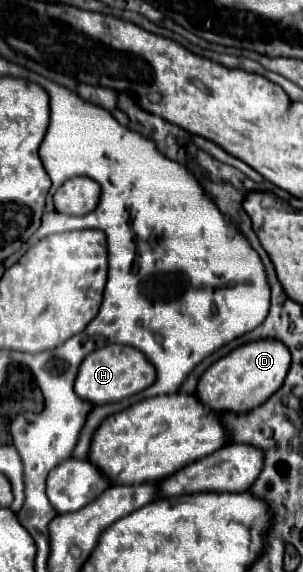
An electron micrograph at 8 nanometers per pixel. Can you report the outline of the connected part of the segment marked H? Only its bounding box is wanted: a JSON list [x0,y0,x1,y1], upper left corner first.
[75,345,155,405]

